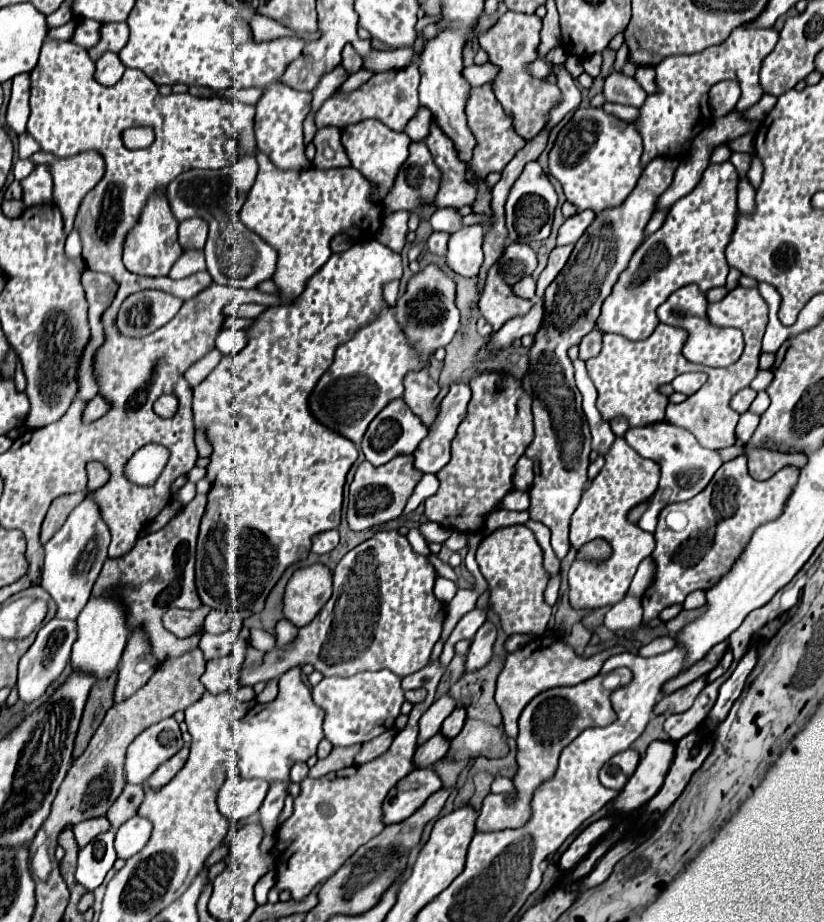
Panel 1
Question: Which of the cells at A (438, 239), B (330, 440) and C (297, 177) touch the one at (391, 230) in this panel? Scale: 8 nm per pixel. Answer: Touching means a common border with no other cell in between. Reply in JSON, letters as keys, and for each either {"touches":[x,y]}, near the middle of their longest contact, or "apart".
{"A":"apart","B":{"touches":[387,246]},"C":{"touches":[379,227]}}

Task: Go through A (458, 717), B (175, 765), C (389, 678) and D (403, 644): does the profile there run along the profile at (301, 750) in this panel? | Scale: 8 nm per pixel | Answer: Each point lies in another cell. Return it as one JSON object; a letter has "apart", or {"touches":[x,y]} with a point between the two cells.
{"A":"apart","B":"apart","C":{"touches":[319,708]},"D":{"touches":[289,669]}}

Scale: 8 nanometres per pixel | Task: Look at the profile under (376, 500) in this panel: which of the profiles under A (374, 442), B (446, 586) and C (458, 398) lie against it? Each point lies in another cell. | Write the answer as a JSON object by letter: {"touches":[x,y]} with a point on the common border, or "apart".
{"A":{"touches":[387,462]},"B":"apart","C":{"touches":[415,465]}}

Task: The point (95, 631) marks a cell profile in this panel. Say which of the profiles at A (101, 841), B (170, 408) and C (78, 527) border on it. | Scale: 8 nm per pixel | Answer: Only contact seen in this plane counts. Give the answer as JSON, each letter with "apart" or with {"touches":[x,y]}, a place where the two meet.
{"A":"apart","B":"apart","C":{"touches":[82,608]}}

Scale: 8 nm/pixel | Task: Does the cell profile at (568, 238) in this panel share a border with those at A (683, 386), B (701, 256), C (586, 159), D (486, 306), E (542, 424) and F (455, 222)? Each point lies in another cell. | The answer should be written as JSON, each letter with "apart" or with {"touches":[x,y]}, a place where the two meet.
{"A":"apart","B":"apart","C":{"touches":[588,209]},"D":"apart","E":{"touches":[585,230]},"F":"apart"}

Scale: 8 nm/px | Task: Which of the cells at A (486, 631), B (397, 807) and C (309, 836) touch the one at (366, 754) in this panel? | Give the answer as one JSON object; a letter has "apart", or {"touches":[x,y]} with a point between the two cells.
{"A":"apart","B":"apart","C":{"touches":[379,755]}}

